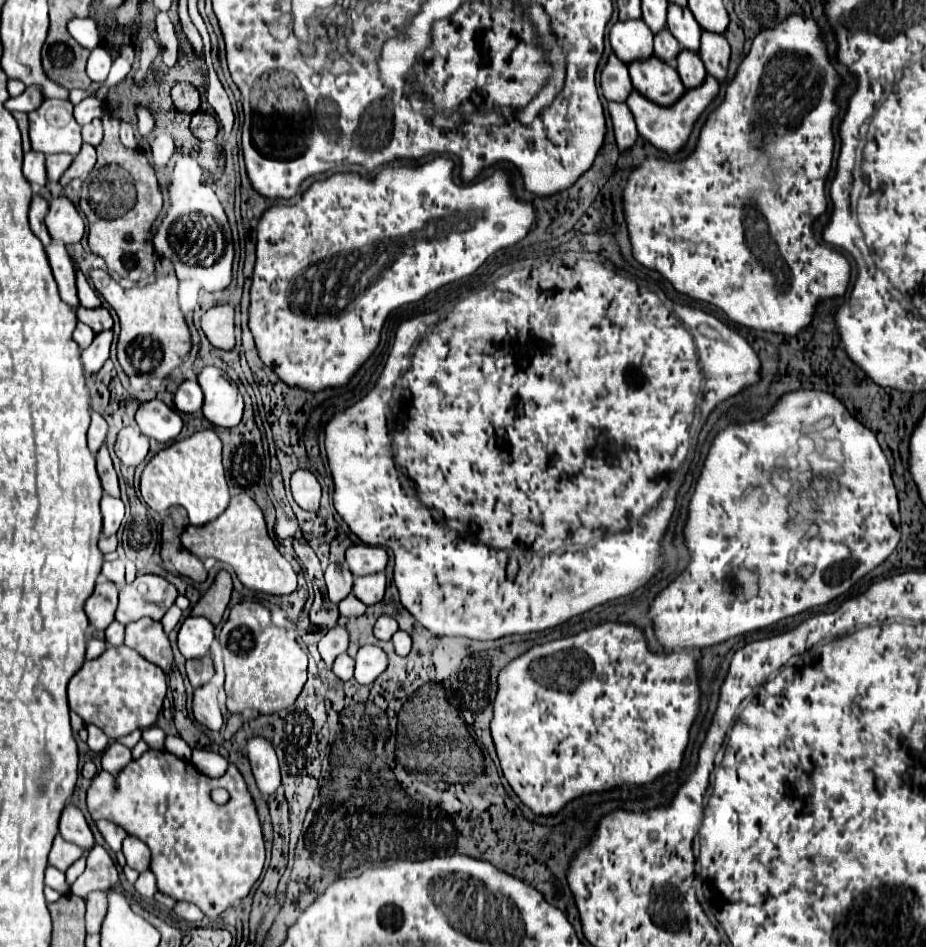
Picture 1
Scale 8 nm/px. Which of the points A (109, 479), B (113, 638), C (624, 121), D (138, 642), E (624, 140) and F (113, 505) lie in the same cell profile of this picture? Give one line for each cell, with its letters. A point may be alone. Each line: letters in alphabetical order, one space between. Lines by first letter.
A
B
C E
D
F

